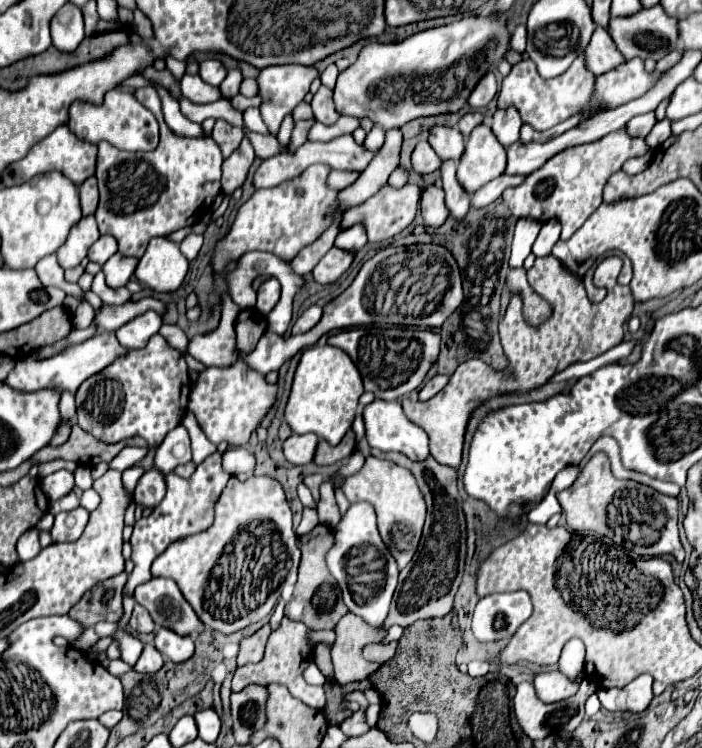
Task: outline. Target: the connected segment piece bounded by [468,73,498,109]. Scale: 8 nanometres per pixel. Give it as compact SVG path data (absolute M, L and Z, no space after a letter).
M494 73L486 75L486 79L482 79L482 83L478 83L478 87L474 89L474 95L470 95L468 103L472 109L482 109L486 107L494 95L498 91L498 85L496 85L496 79L494 79Z

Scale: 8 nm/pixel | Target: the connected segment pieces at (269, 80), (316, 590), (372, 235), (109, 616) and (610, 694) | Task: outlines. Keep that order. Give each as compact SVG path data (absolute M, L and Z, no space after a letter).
M278 65L278 67L266 67L260 71L258 87L260 87L260 97L264 99L260 105L260 113L272 137L278 135L282 119L306 97L312 81L318 77L320 77L320 71L312 65Z
M316 525L310 533L298 539L298 545L302 551L302 561L298 569L298 583L296 583L294 595L286 605L286 615L290 617L292 613L292 619L302 621L310 629L316 629L316 631L334 629L336 623L348 613L348 607L342 601L342 591L326 567L326 553L334 545L334 533L326 525Z
M388 183L374 195L370 197L366 203L358 205L358 207L348 207L342 211L340 215L340 229L350 229L354 225L364 225L366 233L368 233L368 243L376 245L376 243L382 243L382 241L388 241L388 239L394 239L396 235L400 235L406 227L412 225L412 221L416 219L416 213L418 213L418 205L420 205L420 199L422 199L422 193L424 193L424 187L418 187L418 185L404 185L404 187L390 187Z
M126 573L114 575L94 585L74 609L70 617L80 621L84 627L94 627L100 621L118 621L122 617L122 589L126 585Z
M640 675L624 687L600 689L598 699L608 711L630 711L642 713L652 701L652 677Z

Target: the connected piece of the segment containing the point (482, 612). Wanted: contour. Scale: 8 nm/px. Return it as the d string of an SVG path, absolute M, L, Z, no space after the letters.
M514 591L514 593L494 593L486 595L478 601L472 617L472 633L478 641L500 641L508 639L516 633L516 629L532 615L532 603L526 591Z

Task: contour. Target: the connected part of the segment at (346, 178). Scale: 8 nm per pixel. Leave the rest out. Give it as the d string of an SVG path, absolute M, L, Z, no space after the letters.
M332 171L328 177L328 183L334 189L344 189L344 187L352 185L358 179L358 175L360 175L358 171Z

